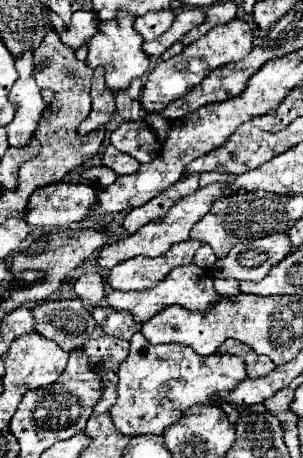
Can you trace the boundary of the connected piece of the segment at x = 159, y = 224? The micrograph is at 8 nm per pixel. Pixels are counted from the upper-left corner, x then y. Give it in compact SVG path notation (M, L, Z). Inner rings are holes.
M211 184L211 186L205 186L205 188L199 188L195 194L189 194L185 198L181 198L177 204L173 204L167 214L163 218L159 218L157 222L151 222L151 224L145 224L143 228L139 228L133 236L127 236L127 238L121 238L117 242L111 242L107 246L101 248L99 256L97 256L97 266L109 270L129 258L135 258L135 256L161 256L165 254L173 244L177 242L187 242L189 240L189 230L193 228L193 224L203 218L203 214L207 214L207 210L211 208L211 204L223 196L223 186L227 184Z

